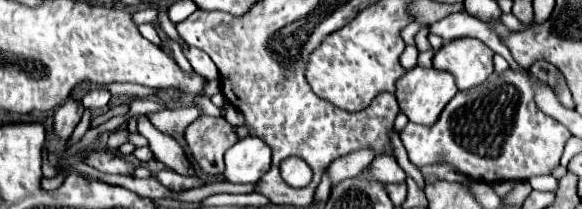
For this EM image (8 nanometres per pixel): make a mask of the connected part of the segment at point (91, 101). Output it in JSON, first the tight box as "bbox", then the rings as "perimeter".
{"bbox":[83,90,111,108],"perimeter":[[[93,90],[83,96],[83,106],[85,108],[103,108],[103,106],[107,106],[109,98],[111,98],[111,94],[107,90]]]}

